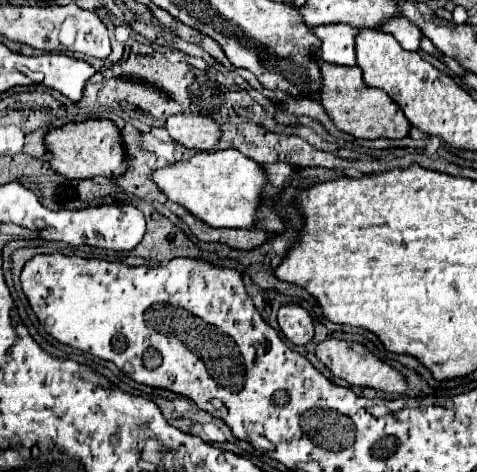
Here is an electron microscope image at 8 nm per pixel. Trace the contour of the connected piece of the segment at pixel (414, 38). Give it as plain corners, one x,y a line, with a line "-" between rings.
390,17
384,23
378,25
380,31
384,33
392,33
396,37
396,41
410,51
418,51
420,45
420,29
412,23
408,23
408,19
404,17

